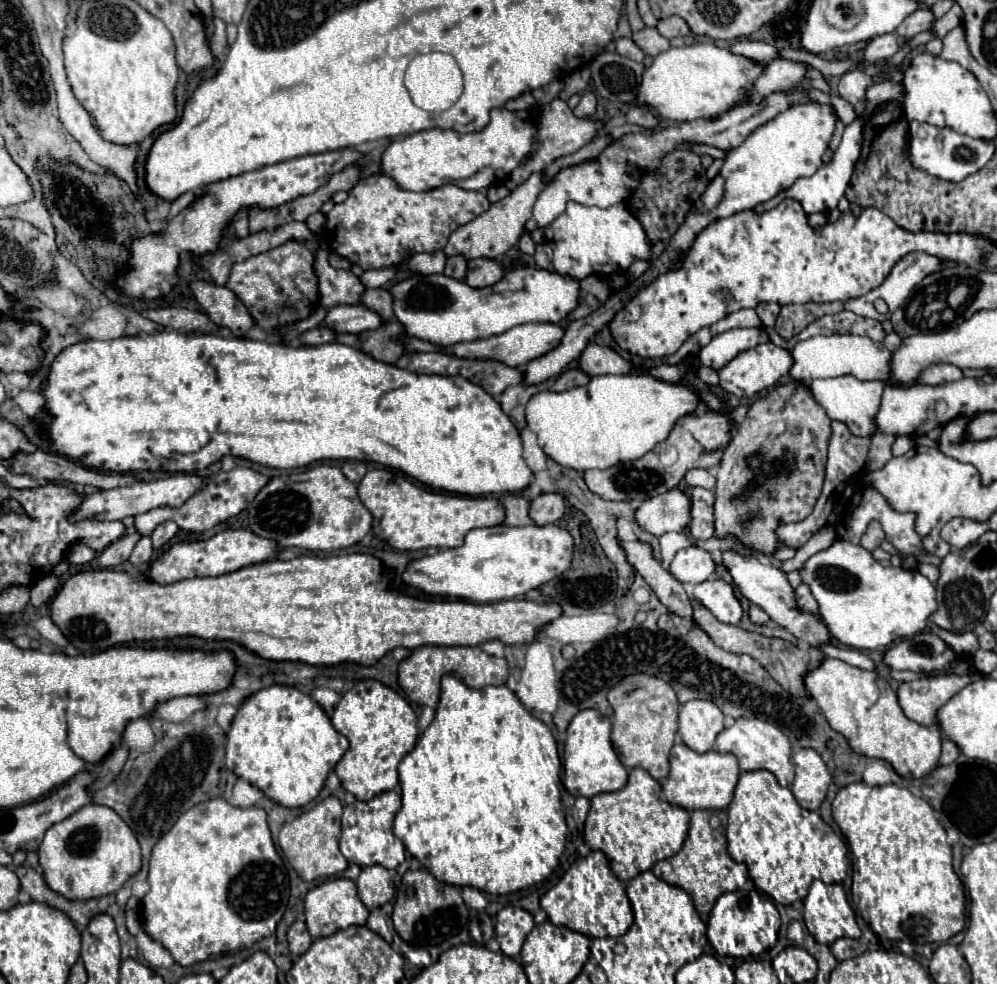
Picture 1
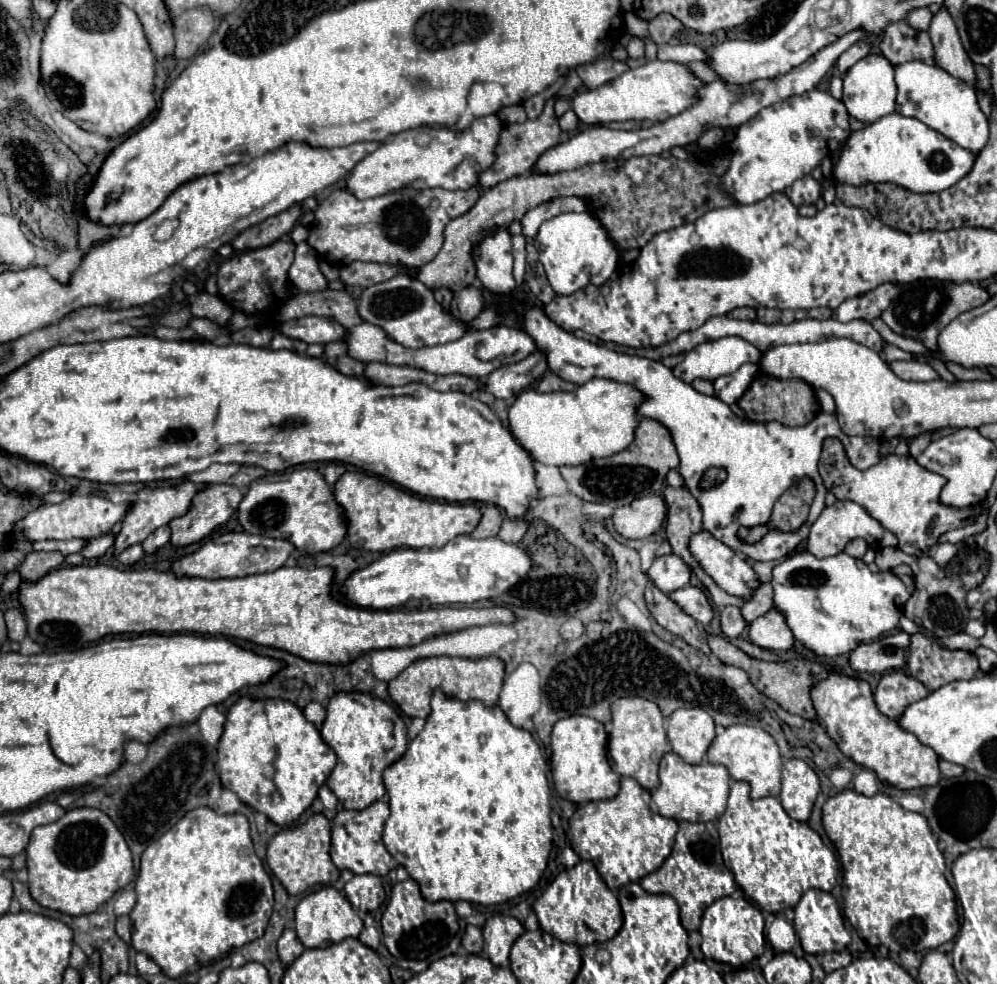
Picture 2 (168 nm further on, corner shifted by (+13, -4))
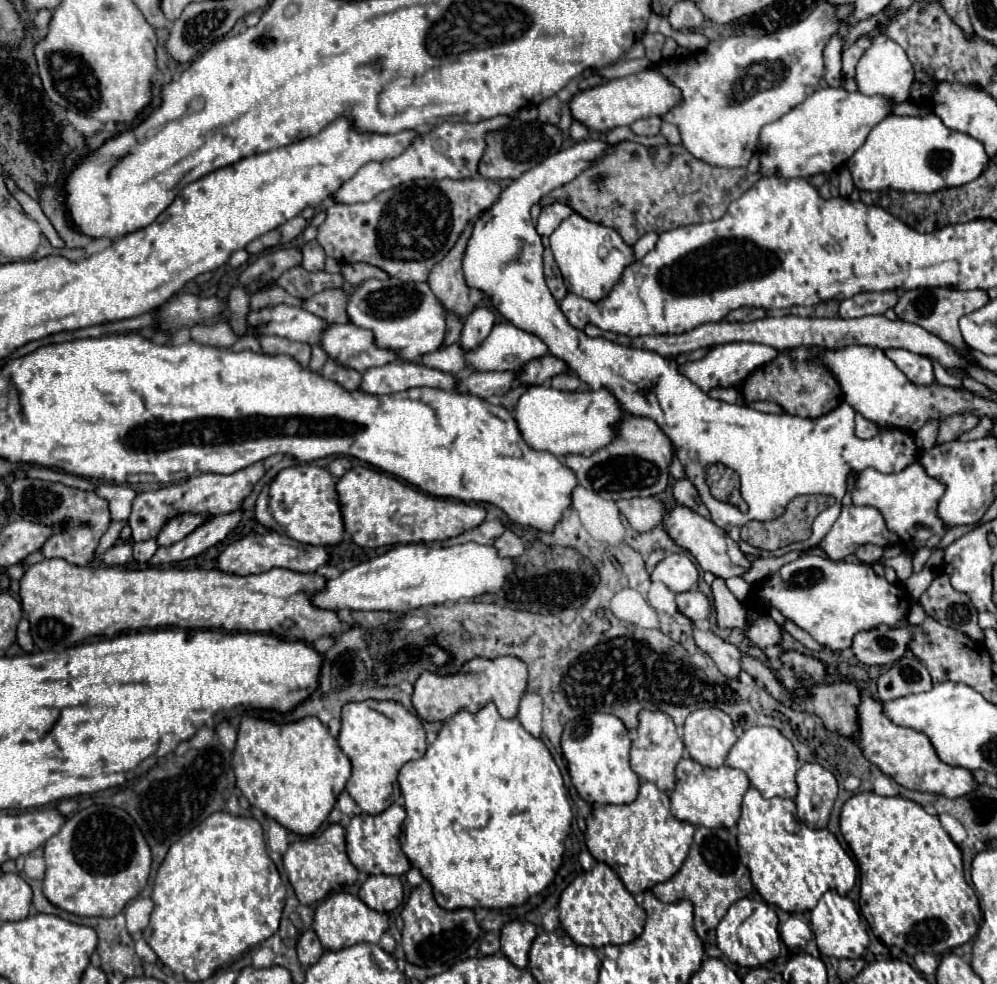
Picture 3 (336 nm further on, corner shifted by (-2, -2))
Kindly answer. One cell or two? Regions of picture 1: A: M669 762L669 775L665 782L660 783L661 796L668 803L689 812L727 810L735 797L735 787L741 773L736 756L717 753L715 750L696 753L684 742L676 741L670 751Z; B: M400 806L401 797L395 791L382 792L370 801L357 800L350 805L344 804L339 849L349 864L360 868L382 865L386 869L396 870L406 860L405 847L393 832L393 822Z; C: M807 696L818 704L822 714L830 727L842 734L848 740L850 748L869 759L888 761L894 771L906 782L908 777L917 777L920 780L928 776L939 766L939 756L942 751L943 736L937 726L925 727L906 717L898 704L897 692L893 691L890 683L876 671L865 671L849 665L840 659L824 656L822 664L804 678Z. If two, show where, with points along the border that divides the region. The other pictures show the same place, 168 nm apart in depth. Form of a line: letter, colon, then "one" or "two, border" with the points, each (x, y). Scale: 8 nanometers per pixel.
A: one
B: one
C: one

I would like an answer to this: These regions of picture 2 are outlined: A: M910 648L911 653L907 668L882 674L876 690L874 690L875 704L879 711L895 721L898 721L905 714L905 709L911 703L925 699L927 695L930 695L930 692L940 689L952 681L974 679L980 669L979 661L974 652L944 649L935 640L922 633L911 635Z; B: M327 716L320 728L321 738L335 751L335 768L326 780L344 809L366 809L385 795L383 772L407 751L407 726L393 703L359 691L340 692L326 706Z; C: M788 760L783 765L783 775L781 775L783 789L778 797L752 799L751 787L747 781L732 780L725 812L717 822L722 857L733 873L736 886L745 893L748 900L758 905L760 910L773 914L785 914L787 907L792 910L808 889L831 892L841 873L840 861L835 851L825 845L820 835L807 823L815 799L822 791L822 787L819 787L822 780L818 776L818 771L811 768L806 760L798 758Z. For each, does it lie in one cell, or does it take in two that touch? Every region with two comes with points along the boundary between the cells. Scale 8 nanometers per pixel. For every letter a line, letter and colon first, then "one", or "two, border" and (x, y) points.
A: two, border (905, 669), (907, 673), (916, 678), (929, 692)
B: one
C: two, border (778, 797), (782, 808), (792, 818), (806, 822)

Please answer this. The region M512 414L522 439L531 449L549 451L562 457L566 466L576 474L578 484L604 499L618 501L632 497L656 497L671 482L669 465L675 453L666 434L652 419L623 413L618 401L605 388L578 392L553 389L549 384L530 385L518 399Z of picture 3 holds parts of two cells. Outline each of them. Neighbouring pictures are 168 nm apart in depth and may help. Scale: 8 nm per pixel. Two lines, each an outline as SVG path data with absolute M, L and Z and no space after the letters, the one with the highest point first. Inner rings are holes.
M549 384L527 386L514 411L516 424L524 442L535 451L549 451L564 457L569 454L589 456L612 442L614 426L625 414L608 390L586 392L562 391Z
M624 414L614 426L612 442L589 456L569 454L563 457L574 471L578 484L608 500L657 496L671 482L669 465L675 456L670 440L652 419Z

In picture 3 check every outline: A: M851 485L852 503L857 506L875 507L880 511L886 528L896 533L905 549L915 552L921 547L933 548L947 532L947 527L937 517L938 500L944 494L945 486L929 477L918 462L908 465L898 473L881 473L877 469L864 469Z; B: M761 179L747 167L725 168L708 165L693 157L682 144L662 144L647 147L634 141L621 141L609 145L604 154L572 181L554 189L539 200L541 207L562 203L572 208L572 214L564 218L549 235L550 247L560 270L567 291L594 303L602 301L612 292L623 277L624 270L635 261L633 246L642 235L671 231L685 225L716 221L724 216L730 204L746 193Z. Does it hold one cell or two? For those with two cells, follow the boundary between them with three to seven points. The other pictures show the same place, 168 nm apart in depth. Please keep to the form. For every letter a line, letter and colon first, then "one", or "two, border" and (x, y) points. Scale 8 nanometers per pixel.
A: one
B: two, border (573, 213), (577, 212), (592, 222), (599, 222), (610, 226), (632, 246)

